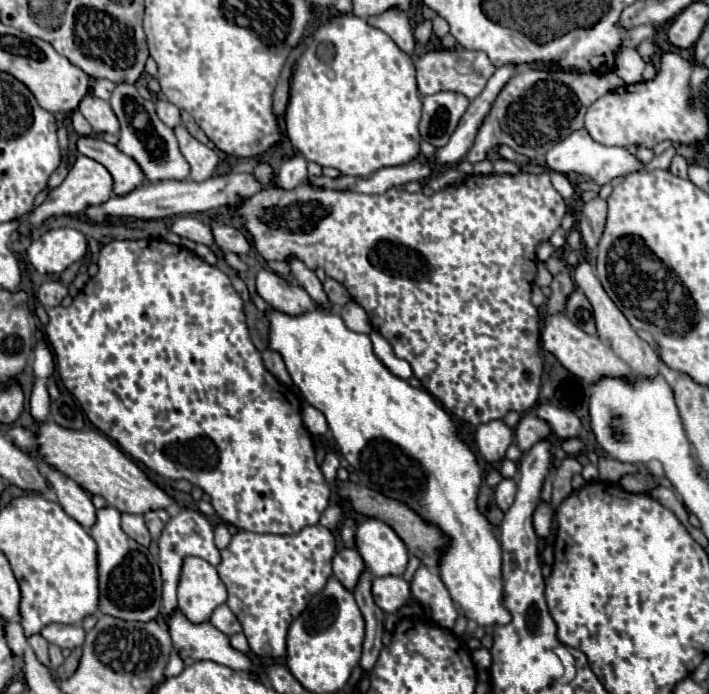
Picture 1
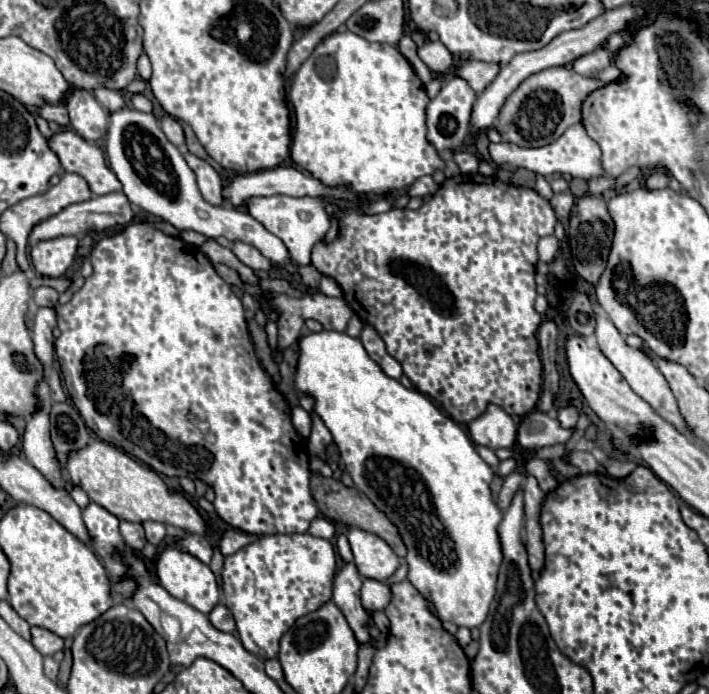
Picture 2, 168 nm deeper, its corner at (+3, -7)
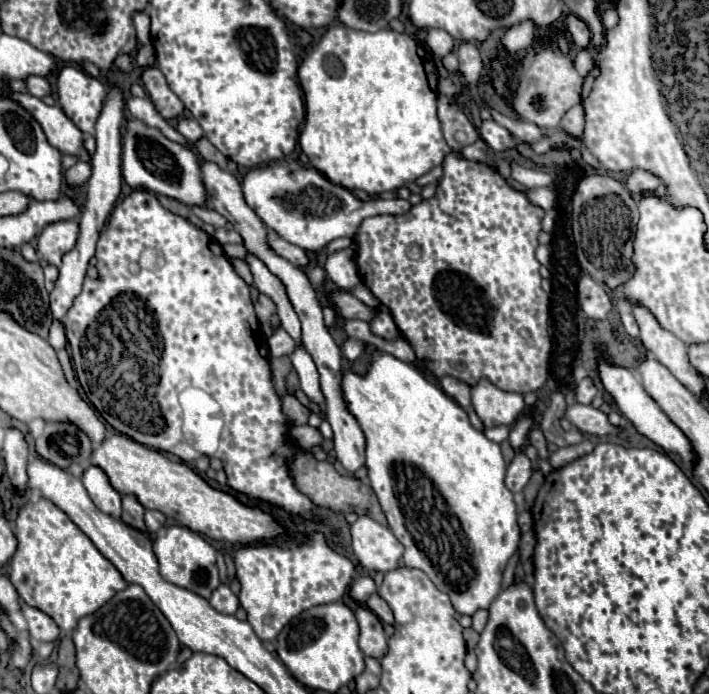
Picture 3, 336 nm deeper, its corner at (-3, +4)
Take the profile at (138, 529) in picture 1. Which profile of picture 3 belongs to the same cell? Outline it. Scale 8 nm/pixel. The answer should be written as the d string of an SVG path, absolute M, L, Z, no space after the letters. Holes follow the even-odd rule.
M130 495L122 497L122 517L120 519L126 525L130 525L130 527L134 527L138 531L148 531L146 523L144 523L144 511L146 509L134 497L130 497Z

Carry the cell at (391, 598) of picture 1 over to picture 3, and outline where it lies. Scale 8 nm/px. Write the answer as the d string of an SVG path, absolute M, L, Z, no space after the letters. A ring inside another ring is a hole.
M356 577L354 583L352 583L352 589L350 589L350 595L354 597L354 601L358 603L366 603L368 597L376 591L376 583L372 577Z

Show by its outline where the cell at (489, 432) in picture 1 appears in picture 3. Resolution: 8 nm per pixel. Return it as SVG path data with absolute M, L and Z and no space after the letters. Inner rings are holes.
M480 381L472 387L472 405L484 427L512 427L524 413L522 395L502 391L490 381Z

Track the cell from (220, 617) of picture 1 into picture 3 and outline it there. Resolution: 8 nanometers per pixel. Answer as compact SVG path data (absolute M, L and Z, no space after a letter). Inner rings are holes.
M222 583L222 585L212 593L212 597L210 597L210 605L212 605L216 611L220 611L220 613L234 615L236 609L240 607L240 601L238 601L238 597L230 591L230 587Z

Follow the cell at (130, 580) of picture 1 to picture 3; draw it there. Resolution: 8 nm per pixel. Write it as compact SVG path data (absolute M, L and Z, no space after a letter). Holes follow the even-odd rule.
M90 465L82 475L82 483L84 483L90 499L94 501L94 505L100 511L104 511L104 513L108 513L108 515L112 515L116 519L120 517L120 513L122 513L122 503L120 503L122 497L110 485L110 481L106 481L106 475L102 473L102 469Z

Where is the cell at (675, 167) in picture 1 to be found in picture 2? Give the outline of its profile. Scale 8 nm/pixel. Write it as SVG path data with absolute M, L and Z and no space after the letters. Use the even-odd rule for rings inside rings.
M654 172L654 174L650 174L648 178L646 178L646 182L644 182L644 186L648 188L648 190L660 190L660 188L666 188L668 186L668 176L666 176L666 172Z

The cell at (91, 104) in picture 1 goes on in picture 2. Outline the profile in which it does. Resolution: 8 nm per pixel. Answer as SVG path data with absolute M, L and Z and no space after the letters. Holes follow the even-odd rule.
M72 88L64 104L68 108L72 130L88 142L100 142L106 136L108 128L108 112L102 104L82 88Z

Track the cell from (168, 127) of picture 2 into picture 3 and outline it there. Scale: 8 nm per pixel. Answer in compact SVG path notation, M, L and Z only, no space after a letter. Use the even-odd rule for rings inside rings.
M178 119L176 129L178 129L178 131L186 137L186 141L192 143L192 145L194 145L194 141L198 141L198 139L204 135L204 131L202 131L202 127L198 125L196 119Z

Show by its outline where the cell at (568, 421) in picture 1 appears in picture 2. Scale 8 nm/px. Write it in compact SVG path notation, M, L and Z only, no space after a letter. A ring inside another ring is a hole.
M566 406L558 412L558 420L564 428L574 428L576 426L576 420L578 420L578 410L576 406Z

